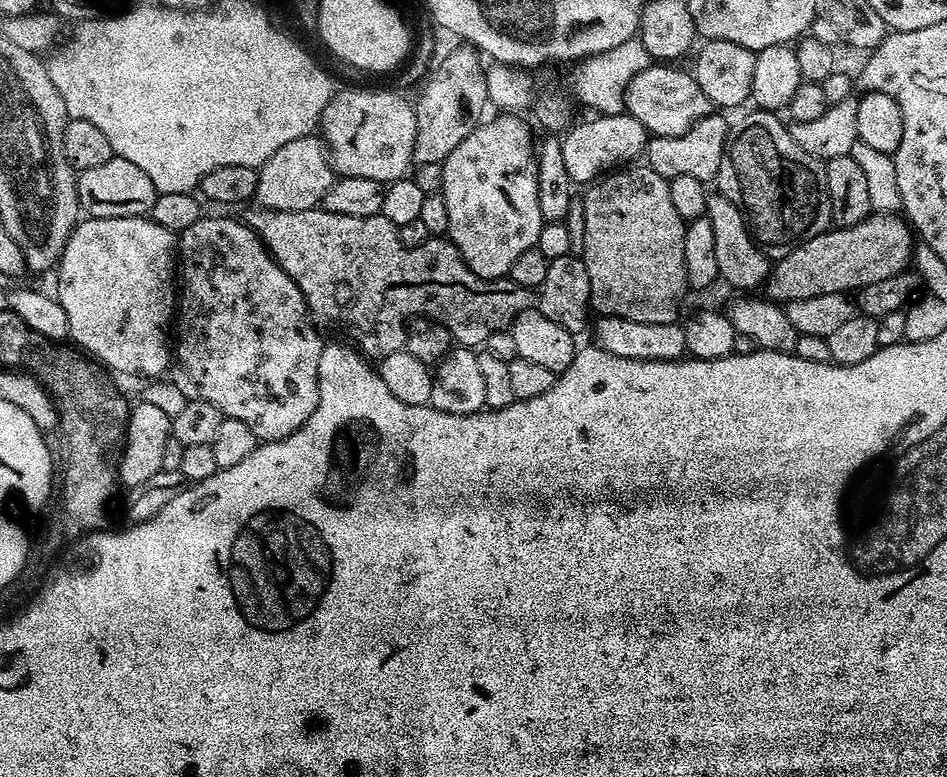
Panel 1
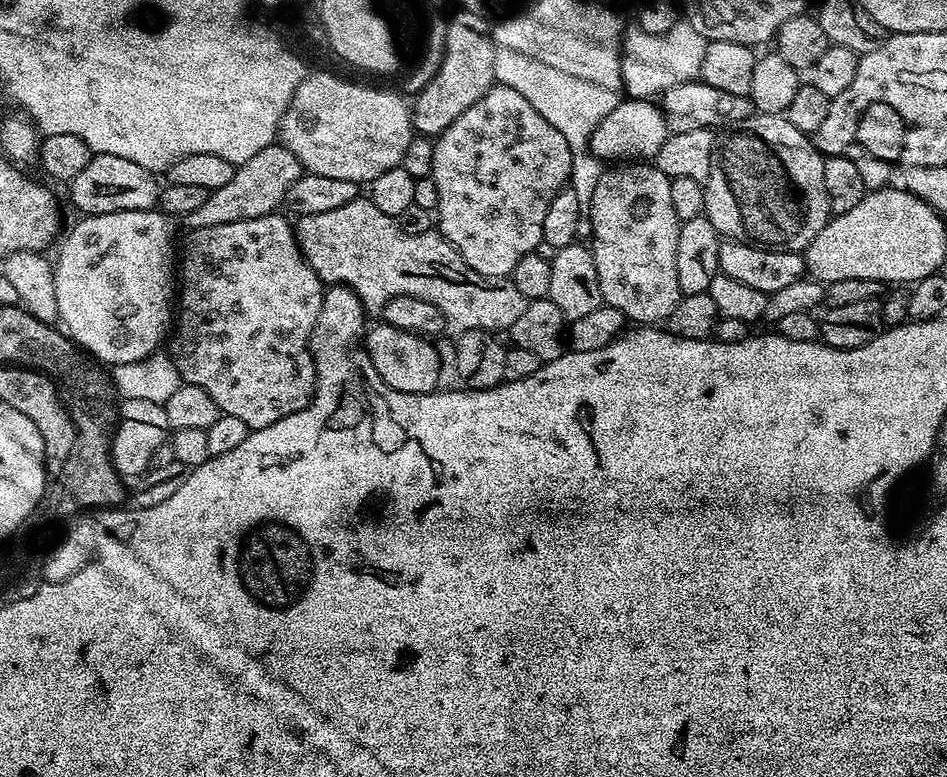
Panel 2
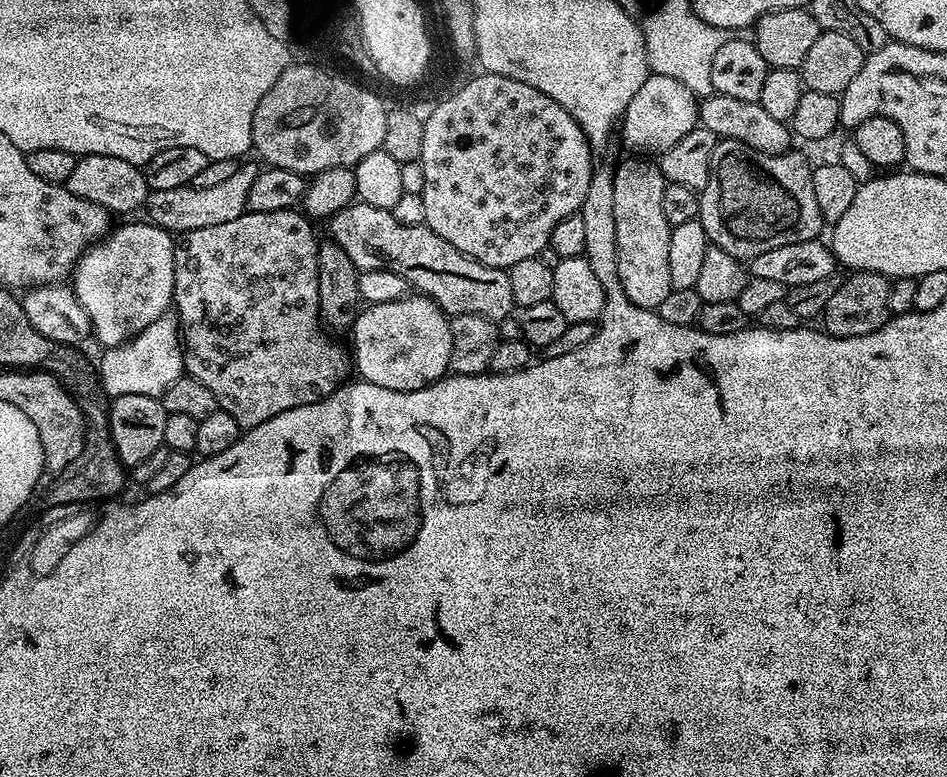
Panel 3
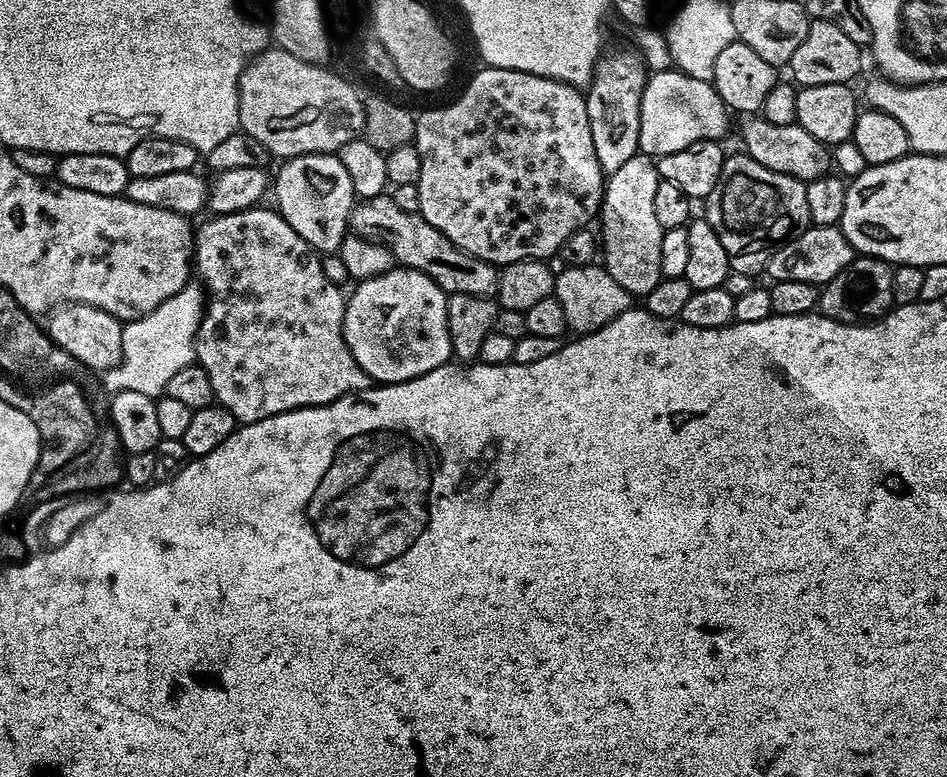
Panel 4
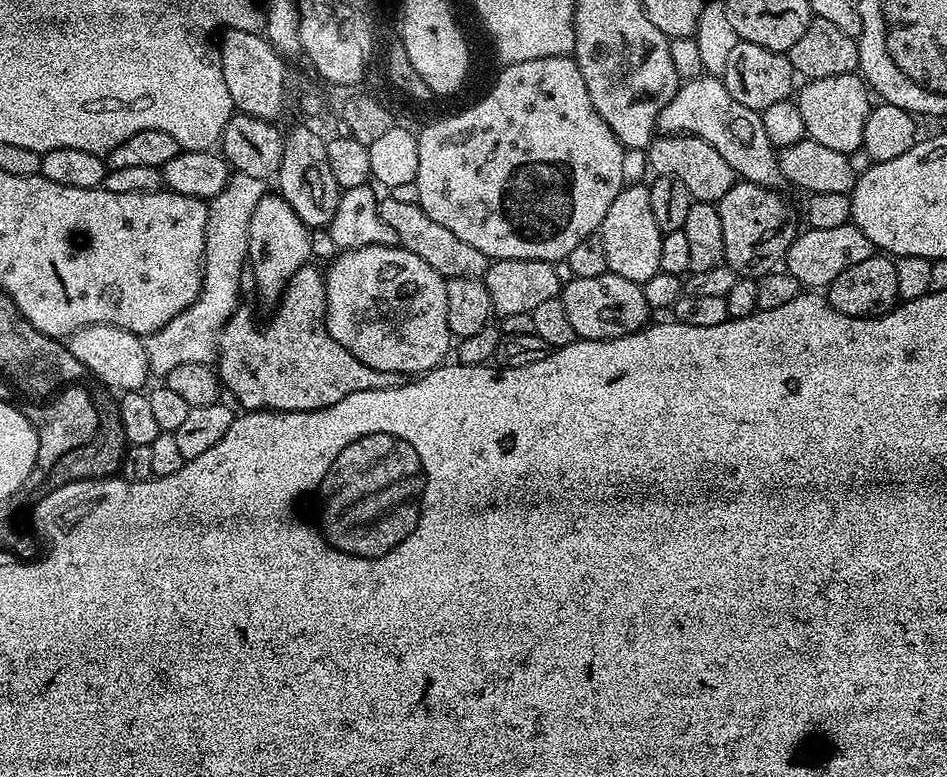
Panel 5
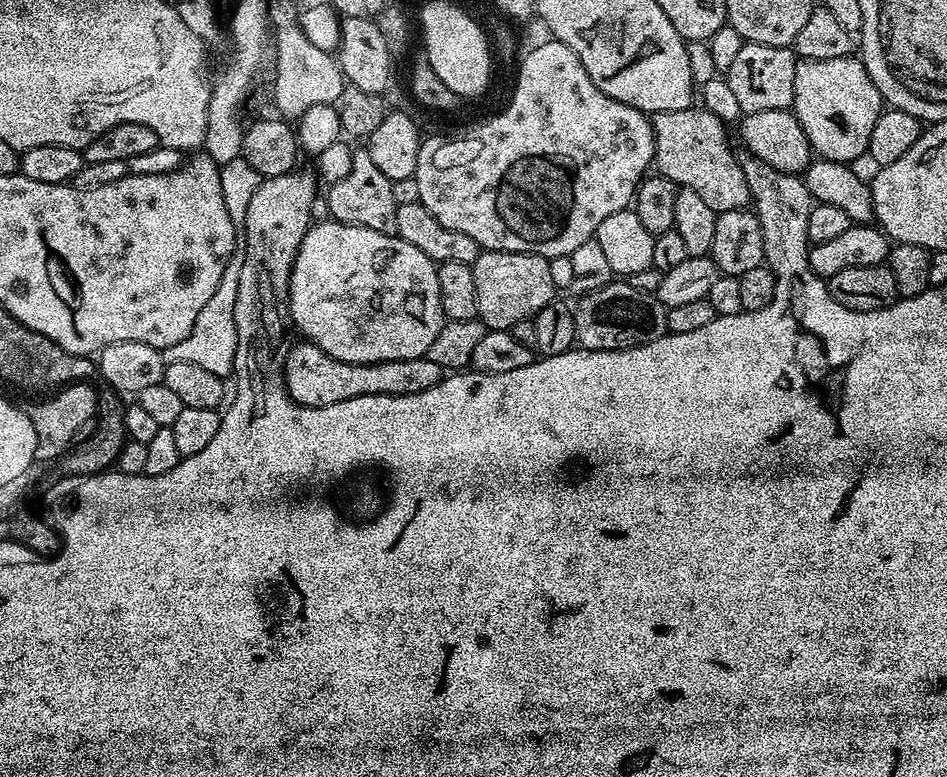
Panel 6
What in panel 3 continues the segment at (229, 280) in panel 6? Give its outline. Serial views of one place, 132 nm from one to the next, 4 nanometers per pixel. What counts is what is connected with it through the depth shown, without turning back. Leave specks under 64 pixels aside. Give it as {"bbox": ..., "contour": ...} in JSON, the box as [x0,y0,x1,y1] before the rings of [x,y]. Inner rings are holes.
{"bbox":[98,314,185,398],"contour":[[[172,314],[158,317],[150,322],[150,326],[146,326],[146,330],[125,344],[120,344],[117,348],[104,348],[102,354],[104,357],[100,364],[98,360],[100,381],[112,398],[126,394],[146,394],[160,398],[177,378],[185,375],[180,322]]]}

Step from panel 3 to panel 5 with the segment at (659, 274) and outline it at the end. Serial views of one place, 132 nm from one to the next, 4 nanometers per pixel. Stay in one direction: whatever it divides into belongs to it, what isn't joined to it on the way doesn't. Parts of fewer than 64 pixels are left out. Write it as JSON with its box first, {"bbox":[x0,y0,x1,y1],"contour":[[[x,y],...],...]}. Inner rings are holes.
{"bbox":[598,183,662,286],"contour":[[[643,183],[631,184],[621,188],[618,198],[610,202],[610,210],[606,210],[606,218],[602,218],[598,234],[602,238],[602,246],[606,246],[608,271],[618,274],[618,278],[626,278],[626,282],[642,286],[661,271],[662,234],[650,210],[647,187]]]}

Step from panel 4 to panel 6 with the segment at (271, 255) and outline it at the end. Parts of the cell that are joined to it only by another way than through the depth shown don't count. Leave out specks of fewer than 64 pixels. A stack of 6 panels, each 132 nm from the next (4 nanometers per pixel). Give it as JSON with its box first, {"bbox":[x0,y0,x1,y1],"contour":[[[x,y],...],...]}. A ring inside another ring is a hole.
{"bbox":[284,342,442,408],"contour":[[[299,342],[287,349],[284,357],[284,385],[287,386],[293,400],[305,404],[307,408],[334,406],[334,402],[346,402],[350,398],[363,396],[409,396],[422,394],[430,386],[438,386],[442,370],[438,362],[427,356],[406,358],[381,364],[351,364],[338,358],[330,358],[318,346]]]}

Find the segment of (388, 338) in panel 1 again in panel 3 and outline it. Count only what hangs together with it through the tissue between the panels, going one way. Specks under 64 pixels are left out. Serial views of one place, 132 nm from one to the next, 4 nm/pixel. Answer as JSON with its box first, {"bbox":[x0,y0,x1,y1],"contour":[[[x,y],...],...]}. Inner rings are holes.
{"bbox":[327,202,514,322],"contour":[[[353,202],[347,208],[338,210],[327,221],[328,228],[332,231],[331,243],[336,244],[346,252],[346,258],[354,262],[357,270],[369,272],[370,270],[390,270],[402,278],[419,295],[429,296],[437,306],[449,317],[461,316],[462,314],[478,314],[487,320],[497,322],[505,320],[513,315],[514,294],[510,294],[510,278],[503,268],[486,266],[474,258],[459,252],[446,238],[438,238],[434,230],[430,230],[424,224],[418,226],[402,226],[398,218],[394,218],[387,208],[378,206],[366,206],[359,202]]]}

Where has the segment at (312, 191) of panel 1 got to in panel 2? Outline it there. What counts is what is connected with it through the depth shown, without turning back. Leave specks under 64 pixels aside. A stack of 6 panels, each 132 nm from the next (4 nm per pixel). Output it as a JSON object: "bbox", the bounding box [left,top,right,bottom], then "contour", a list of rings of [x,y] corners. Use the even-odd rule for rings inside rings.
{"bbox":[186,142,302,229],"contour":[[[273,142],[270,146],[266,146],[266,150],[258,150],[258,154],[254,154],[254,158],[239,165],[234,178],[230,178],[230,182],[226,182],[226,186],[218,186],[218,190],[210,192],[206,202],[198,210],[191,211],[186,217],[187,227],[194,229],[205,228],[206,226],[223,226],[226,222],[242,222],[246,218],[273,215],[279,209],[276,207],[279,204],[281,207],[285,203],[290,186],[294,186],[294,182],[298,182],[301,175],[302,169],[298,158],[294,158],[294,154],[290,154],[290,150],[286,150],[284,144]]]}

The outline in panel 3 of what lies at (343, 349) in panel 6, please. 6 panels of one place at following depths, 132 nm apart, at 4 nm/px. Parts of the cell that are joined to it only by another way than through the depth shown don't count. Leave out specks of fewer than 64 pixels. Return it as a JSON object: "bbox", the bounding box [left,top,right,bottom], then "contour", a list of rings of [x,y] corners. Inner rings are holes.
{"bbox":[350,294,450,392],"contour":[[[409,294],[403,296],[400,300],[394,302],[378,302],[377,304],[370,304],[361,307],[356,313],[356,319],[353,320],[350,329],[352,335],[352,352],[350,348],[350,356],[354,361],[354,368],[358,373],[359,379],[365,380],[368,384],[374,386],[382,386],[386,390],[394,390],[395,392],[409,392],[410,390],[418,390],[425,388],[426,385],[434,383],[435,380],[444,379],[446,373],[449,371],[448,363],[450,362],[450,320],[443,310],[430,299],[429,296],[421,296],[419,294]]]}

